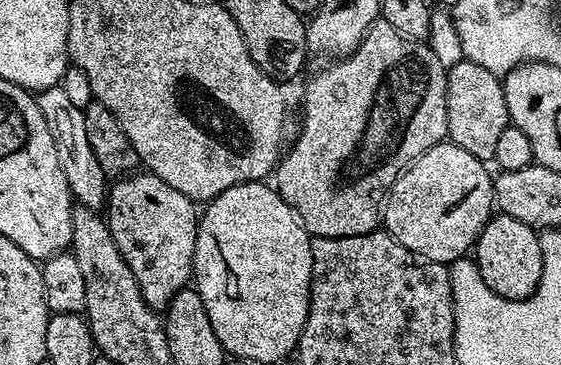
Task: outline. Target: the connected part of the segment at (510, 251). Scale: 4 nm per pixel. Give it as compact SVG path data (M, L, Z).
M507 213L491 216L490 222L482 228L472 257L478 262L481 284L509 301L523 301L525 297L531 297L540 283L542 239L539 230L528 223L520 223L520 219L512 219L512 215Z

